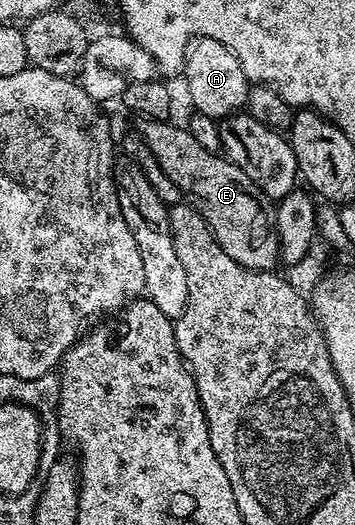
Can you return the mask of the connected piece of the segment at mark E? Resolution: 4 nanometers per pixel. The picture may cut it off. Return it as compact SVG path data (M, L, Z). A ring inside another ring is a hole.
M148 119L140 124L144 148L155 157L155 163L163 167L167 179L179 187L182 198L204 219L219 247L243 267L258 271L276 270L280 243L274 229L274 214L270 206L261 205L262 198L253 180L231 164L228 157L201 147L188 128Z

